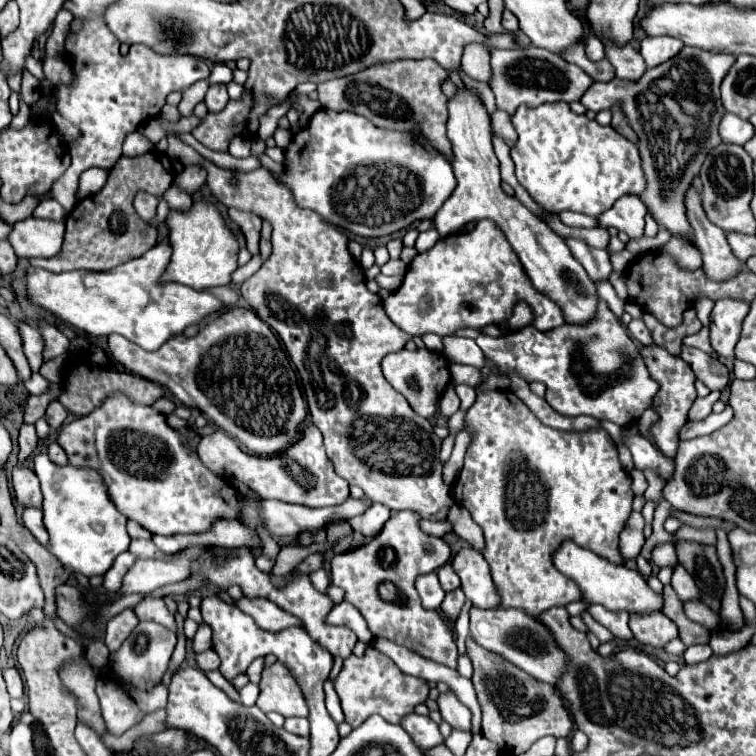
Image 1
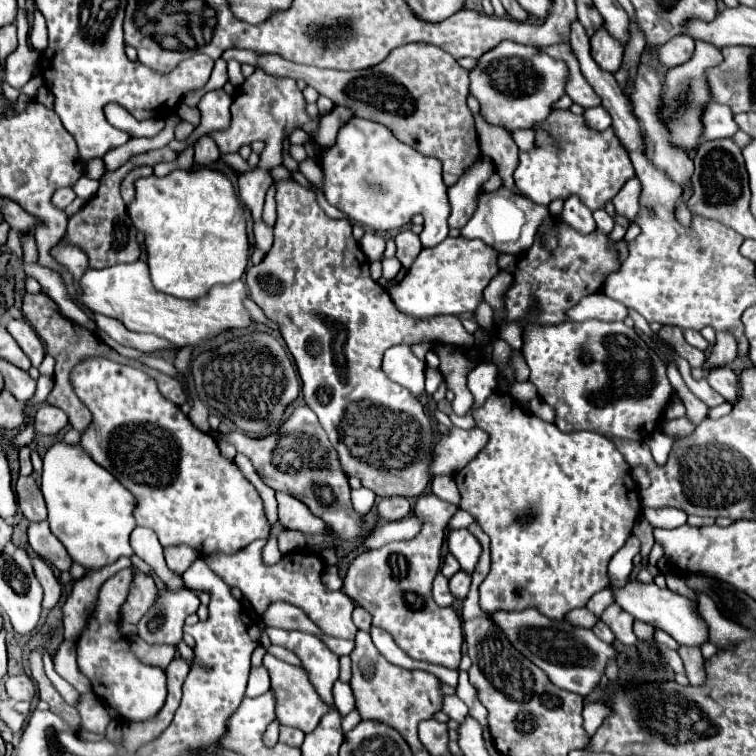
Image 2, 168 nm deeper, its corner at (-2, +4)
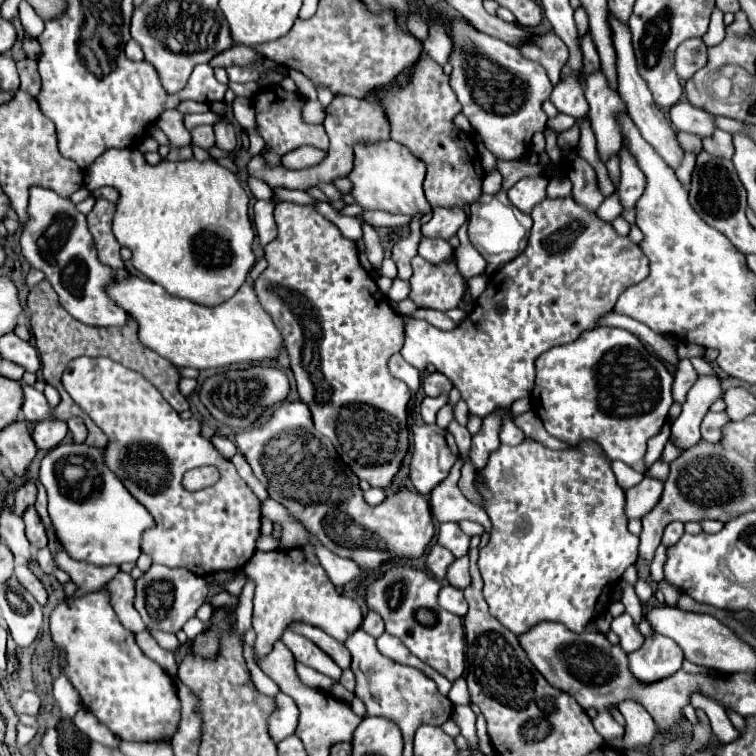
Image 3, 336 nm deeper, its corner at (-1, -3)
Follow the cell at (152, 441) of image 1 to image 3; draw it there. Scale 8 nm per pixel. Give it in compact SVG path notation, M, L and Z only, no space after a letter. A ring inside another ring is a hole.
M76 358L68 364L62 384L70 398L92 418L94 424L108 436L108 444L104 448L104 462L108 468L120 478L120 482L128 488L128 492L148 508L154 516L156 524L148 528L142 536L142 550L148 552L154 564L164 564L172 568L186 568L196 576L206 576L212 572L240 570L256 552L256 542L262 526L260 500L248 488L248 484L238 476L234 464L222 458L210 440L202 438L200 422L196 418L182 420L178 412L160 396L160 392L144 380L134 370L124 368L108 358ZM204 464L212 464L220 470L220 480L214 486L204 490L190 492L182 486L182 478L190 468L198 468Z

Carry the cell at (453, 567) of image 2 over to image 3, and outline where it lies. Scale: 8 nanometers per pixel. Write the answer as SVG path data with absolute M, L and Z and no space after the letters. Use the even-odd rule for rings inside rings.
M436 544L436 546L432 548L428 560L426 560L426 566L428 566L428 570L432 572L434 578L444 580L444 578L446 578L446 570L448 570L448 566L450 566L452 562L454 562L452 552L446 550L446 548L442 548L440 544Z

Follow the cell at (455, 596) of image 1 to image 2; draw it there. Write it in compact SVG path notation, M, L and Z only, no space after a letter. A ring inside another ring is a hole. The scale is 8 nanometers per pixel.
M463 569L449 579L449 589L457 599L465 599L465 595L469 591L469 585L471 585L471 575Z

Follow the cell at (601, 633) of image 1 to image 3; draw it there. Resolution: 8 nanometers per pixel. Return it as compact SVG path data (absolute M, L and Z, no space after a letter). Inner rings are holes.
M692 692L690 702L692 702L694 708L702 708L702 710L708 714L710 724L712 724L712 732L714 732L718 738L722 738L724 742L726 742L726 740L730 742L730 740L736 738L736 734L738 734L736 728L734 728L732 722L728 720L726 710L724 710L714 698L710 698L710 696L702 694L702 692Z

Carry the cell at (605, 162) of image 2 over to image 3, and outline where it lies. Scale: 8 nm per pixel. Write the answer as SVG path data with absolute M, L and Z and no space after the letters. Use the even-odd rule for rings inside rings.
M526 176L522 180L518 180L510 190L508 190L508 198L510 202L530 214L532 208L536 204L540 204L546 198L546 188L548 188L548 178L546 176Z

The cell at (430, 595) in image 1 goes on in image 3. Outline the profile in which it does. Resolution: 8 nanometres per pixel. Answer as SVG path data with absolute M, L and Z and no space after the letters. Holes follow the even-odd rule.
M450 584L442 586L442 590L438 594L438 604L440 604L440 608L444 608L444 610L456 614L456 616L464 616L468 612L468 604L464 600L462 590L458 590Z

